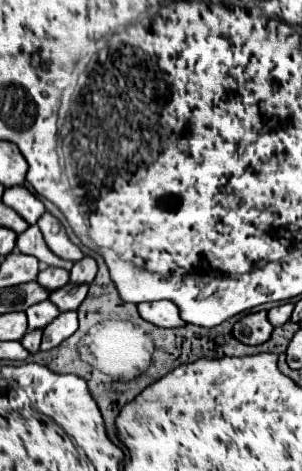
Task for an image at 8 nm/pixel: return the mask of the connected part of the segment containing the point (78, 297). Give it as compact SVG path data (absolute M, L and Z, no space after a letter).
M65 285L61 291L53 291L53 295L49 295L49 301L53 305L57 305L59 311L75 311L79 309L81 301L87 295L87 285L85 287L69 287Z

